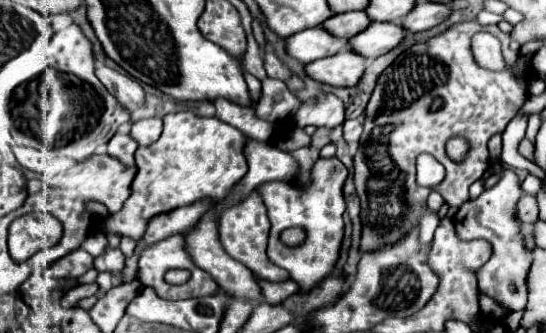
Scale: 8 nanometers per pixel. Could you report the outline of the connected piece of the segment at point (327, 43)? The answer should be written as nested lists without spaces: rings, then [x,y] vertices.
[[[322,27],[298,31],[286,37],[284,41],[286,41],[286,53],[304,65],[322,57],[336,55],[338,51],[346,51],[346,41],[326,33]]]

